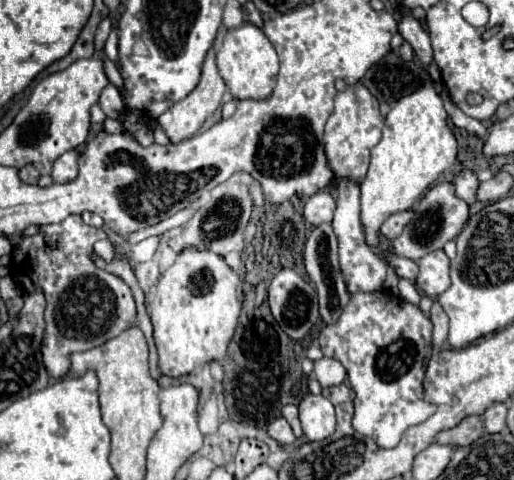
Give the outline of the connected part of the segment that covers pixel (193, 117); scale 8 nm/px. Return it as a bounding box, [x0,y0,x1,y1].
[158,48,226,144]

